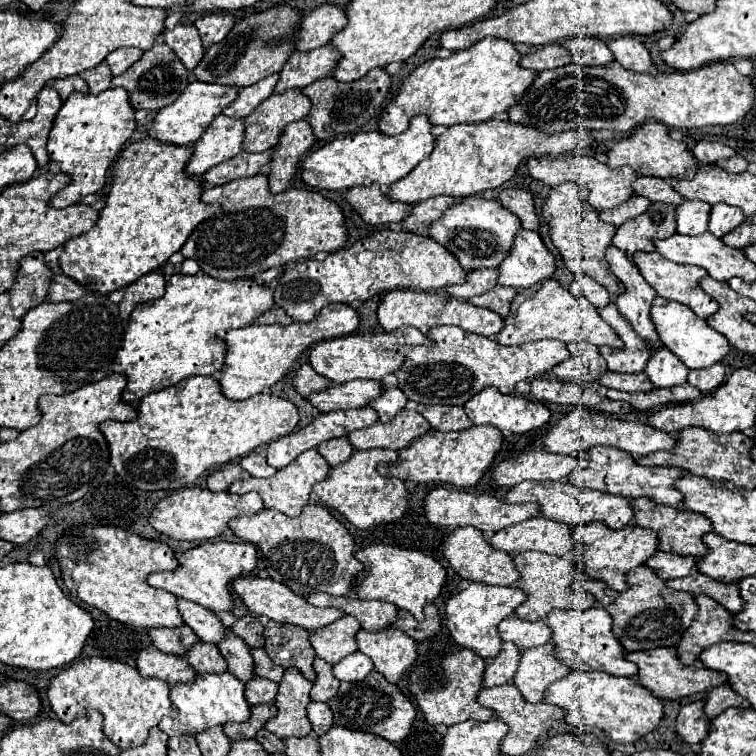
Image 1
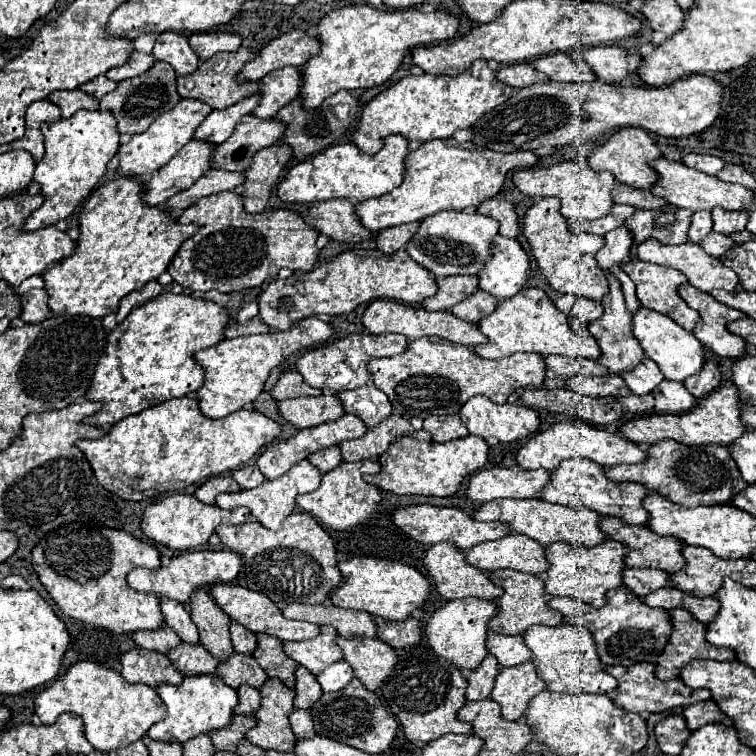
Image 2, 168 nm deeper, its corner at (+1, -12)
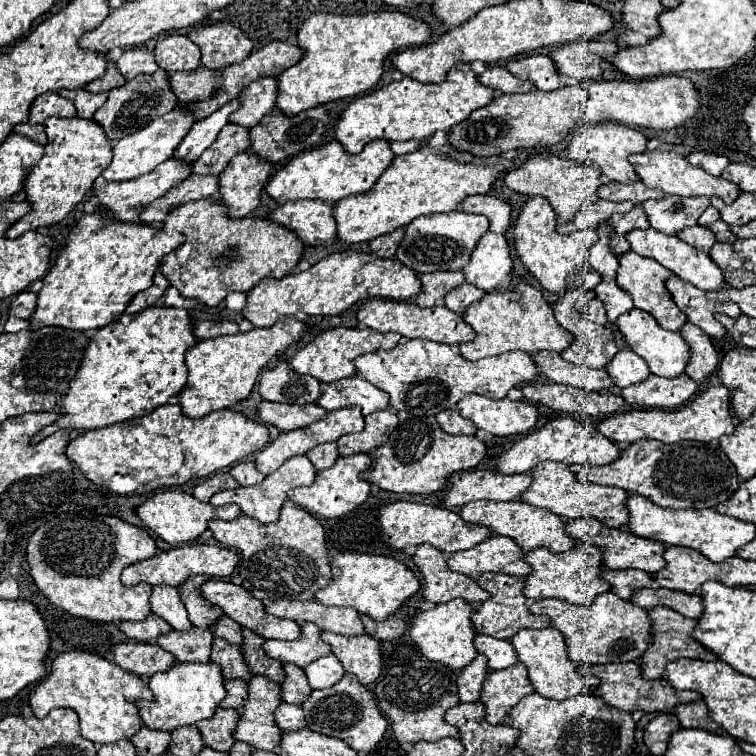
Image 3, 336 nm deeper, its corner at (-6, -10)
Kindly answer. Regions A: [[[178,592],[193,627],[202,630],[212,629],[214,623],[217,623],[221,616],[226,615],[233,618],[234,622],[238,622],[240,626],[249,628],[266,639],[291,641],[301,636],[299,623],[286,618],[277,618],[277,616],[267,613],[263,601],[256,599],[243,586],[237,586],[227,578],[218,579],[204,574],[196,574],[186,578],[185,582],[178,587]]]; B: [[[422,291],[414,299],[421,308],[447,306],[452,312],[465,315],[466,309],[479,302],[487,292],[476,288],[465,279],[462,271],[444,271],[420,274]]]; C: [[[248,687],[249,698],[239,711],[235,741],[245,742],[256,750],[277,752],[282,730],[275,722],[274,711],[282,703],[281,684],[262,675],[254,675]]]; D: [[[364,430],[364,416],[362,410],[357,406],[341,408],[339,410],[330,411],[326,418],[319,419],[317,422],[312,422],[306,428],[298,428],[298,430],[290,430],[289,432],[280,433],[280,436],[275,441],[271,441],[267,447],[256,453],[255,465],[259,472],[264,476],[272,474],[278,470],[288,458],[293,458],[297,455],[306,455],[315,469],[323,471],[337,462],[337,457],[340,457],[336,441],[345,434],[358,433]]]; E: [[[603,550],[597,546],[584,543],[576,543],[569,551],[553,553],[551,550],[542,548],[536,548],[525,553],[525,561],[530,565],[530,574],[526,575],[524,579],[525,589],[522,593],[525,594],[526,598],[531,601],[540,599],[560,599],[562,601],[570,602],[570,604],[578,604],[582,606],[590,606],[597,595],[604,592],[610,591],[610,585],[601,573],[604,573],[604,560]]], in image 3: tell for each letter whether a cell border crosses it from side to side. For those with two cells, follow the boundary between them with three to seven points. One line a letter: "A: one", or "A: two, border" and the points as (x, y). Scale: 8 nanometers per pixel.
A: two, border (211, 578), (207, 579), (200, 586), (200, 592), (213, 604), (217, 605), (224, 614)
B: two, border (466, 281), (454, 287), (444, 297), (444, 305)
C: one
D: two, border (335, 442), (319, 443), (306, 455)
E: one

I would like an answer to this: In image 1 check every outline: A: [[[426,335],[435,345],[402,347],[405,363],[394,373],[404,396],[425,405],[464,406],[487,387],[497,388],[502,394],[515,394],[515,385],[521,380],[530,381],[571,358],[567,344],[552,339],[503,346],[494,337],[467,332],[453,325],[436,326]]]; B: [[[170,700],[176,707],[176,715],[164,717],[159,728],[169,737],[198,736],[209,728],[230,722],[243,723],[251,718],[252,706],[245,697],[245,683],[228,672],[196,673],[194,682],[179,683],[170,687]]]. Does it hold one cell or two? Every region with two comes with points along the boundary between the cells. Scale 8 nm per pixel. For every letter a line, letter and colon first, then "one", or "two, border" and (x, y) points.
A: one
B: one

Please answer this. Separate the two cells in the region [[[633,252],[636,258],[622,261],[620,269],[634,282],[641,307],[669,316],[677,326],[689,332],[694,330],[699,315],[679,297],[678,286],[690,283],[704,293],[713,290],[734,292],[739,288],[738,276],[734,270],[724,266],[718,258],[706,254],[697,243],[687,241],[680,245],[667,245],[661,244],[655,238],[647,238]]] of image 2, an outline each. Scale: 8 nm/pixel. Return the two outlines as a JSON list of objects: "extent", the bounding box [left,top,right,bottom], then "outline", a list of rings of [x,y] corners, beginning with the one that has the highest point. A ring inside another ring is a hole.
[{"extent":[633,238,739,293],"outline":[[[647,238],[647,240],[641,241],[633,252],[640,261],[675,268],[675,270],[682,272],[688,283],[704,293],[710,293],[713,290],[734,292],[739,288],[738,276],[734,273],[734,270],[724,266],[718,258],[706,254],[702,248],[698,247],[697,243],[687,241],[680,245],[667,245],[661,244],[655,238]]]},{"extent":[620,258,699,332],"outline":[[[637,258],[622,261],[620,269],[634,282],[636,296],[641,307],[669,316],[677,326],[684,328],[684,330],[689,330],[689,332],[694,330],[695,324],[699,319],[698,312],[695,312],[688,304],[685,304],[684,300],[678,295],[678,286],[688,283],[686,276],[682,272],[675,270],[675,268],[640,261]]]}]

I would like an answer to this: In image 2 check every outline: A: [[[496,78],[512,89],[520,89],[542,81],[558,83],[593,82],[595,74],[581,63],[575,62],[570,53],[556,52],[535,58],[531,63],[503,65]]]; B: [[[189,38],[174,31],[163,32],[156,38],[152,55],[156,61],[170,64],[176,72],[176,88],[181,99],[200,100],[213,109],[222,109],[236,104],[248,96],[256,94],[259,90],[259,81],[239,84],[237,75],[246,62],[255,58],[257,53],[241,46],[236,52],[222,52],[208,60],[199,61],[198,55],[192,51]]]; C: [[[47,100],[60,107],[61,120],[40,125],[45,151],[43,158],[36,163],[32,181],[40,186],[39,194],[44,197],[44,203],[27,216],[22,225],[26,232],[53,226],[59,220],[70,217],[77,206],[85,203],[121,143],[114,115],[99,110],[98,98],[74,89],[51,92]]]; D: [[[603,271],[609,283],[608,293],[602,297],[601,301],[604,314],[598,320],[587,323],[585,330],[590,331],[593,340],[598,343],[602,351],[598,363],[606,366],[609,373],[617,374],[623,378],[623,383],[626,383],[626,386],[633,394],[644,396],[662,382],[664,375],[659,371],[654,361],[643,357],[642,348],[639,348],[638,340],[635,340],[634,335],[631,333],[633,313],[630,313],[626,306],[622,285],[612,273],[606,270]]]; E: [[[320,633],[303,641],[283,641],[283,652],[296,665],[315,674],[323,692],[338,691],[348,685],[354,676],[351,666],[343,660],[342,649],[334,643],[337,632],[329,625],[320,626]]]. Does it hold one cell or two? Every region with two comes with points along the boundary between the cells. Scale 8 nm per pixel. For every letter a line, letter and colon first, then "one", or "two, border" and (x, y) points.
A: two, border (531, 63), (530, 65), (535, 70), (541, 71), (548, 79)
B: two, border (199, 61), (191, 74), (177, 76)
C: two, border (98, 110), (77, 110), (69, 117), (61, 118)
D: two, border (643, 357), (631, 368), (624, 368), (618, 374)
E: two, border (342, 659), (340, 658), (330, 663), (315, 675)

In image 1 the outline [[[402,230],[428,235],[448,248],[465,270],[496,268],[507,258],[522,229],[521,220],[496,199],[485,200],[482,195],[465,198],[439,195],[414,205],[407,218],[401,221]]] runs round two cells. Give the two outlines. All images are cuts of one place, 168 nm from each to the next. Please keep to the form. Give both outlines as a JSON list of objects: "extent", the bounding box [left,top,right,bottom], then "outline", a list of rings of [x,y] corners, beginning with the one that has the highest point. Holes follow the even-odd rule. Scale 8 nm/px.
[{"extent":[401,195,462,236],"outline":[[[439,195],[415,204],[407,218],[401,221],[402,230],[420,236],[426,235],[430,231],[431,224],[461,200],[462,198],[454,198],[454,196]]]},{"extent":[427,195,521,271],"outline":[[[476,195],[462,198],[461,202],[447,209],[439,220],[431,224],[427,235],[448,248],[461,266],[471,271],[482,268],[499,269],[521,229],[520,218],[501,205],[500,201],[485,200],[482,195]]]}]

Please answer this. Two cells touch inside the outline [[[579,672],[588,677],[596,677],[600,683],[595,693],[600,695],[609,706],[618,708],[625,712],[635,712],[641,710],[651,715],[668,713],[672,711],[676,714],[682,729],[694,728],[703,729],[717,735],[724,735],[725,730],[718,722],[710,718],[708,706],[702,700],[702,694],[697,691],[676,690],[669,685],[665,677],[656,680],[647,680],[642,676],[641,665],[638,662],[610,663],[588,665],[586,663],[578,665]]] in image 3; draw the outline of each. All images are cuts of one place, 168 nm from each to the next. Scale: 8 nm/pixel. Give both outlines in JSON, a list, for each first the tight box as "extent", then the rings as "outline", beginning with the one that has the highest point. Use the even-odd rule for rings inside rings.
[{"extent":[578,662,702,715],"outline":[[[638,662],[610,663],[588,665],[586,663],[578,665],[579,672],[588,677],[596,677],[600,683],[595,693],[600,695],[609,706],[618,708],[625,712],[635,712],[641,710],[651,715],[668,713],[674,711],[675,706],[702,700],[702,694],[697,691],[676,690],[669,685],[665,677],[656,680],[647,680],[642,676],[641,665]]]},{"extent":[673,700,725,735],"outline":[[[704,700],[679,704],[675,706],[673,713],[676,714],[682,729],[703,729],[717,735],[725,734],[725,730],[722,729],[722,726],[710,718],[708,706]]]}]

